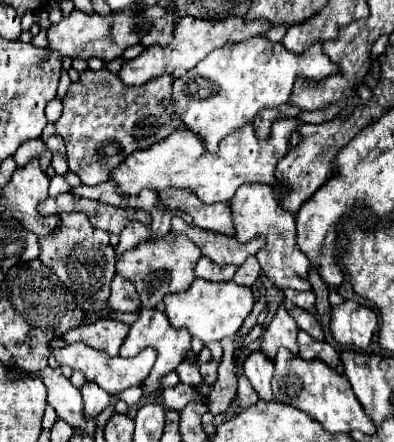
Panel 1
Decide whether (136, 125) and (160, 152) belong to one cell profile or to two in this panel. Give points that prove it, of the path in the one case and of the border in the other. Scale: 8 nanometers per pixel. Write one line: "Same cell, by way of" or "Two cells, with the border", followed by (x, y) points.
Two cells, with the border (110, 181), (111, 171), (131, 153), (150, 149), (155, 143), (166, 139), (181, 127)

